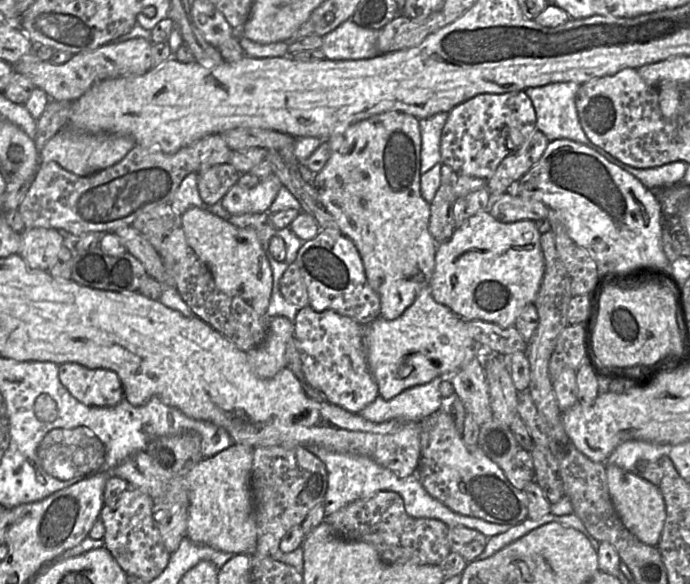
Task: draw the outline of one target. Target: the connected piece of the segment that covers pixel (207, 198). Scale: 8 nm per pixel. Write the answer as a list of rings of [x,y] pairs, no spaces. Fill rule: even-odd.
[[[230,163],[214,165],[197,172],[198,192],[207,204],[219,202],[227,191],[237,183],[240,172]]]

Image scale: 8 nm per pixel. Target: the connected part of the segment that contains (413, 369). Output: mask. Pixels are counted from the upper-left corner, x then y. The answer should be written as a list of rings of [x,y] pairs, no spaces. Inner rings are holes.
[[[429,286],[419,292],[415,301],[398,318],[386,320],[379,316],[365,325],[363,336],[369,369],[378,384],[379,396],[385,400],[394,398],[408,388],[428,383],[438,376],[444,380],[475,355],[488,356],[492,353],[490,348],[473,339],[463,318],[434,300]]]

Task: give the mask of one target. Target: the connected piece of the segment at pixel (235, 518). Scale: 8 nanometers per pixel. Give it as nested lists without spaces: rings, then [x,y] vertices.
[[[233,444],[179,476],[186,482],[189,496],[186,537],[191,541],[233,556],[254,554],[258,529],[250,489],[253,454],[254,448]]]

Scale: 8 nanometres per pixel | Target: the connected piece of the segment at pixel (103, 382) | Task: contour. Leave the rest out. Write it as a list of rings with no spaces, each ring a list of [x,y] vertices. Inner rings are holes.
[[[69,362],[59,365],[58,377],[68,392],[86,406],[113,407],[125,398],[119,376],[109,369],[91,369],[78,363]]]

